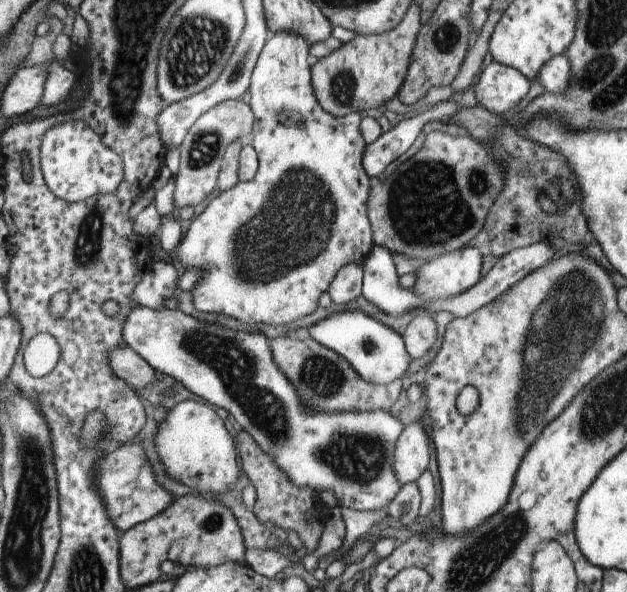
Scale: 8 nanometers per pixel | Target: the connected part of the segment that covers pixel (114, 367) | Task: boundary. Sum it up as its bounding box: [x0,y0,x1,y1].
[108,345,157,390]

